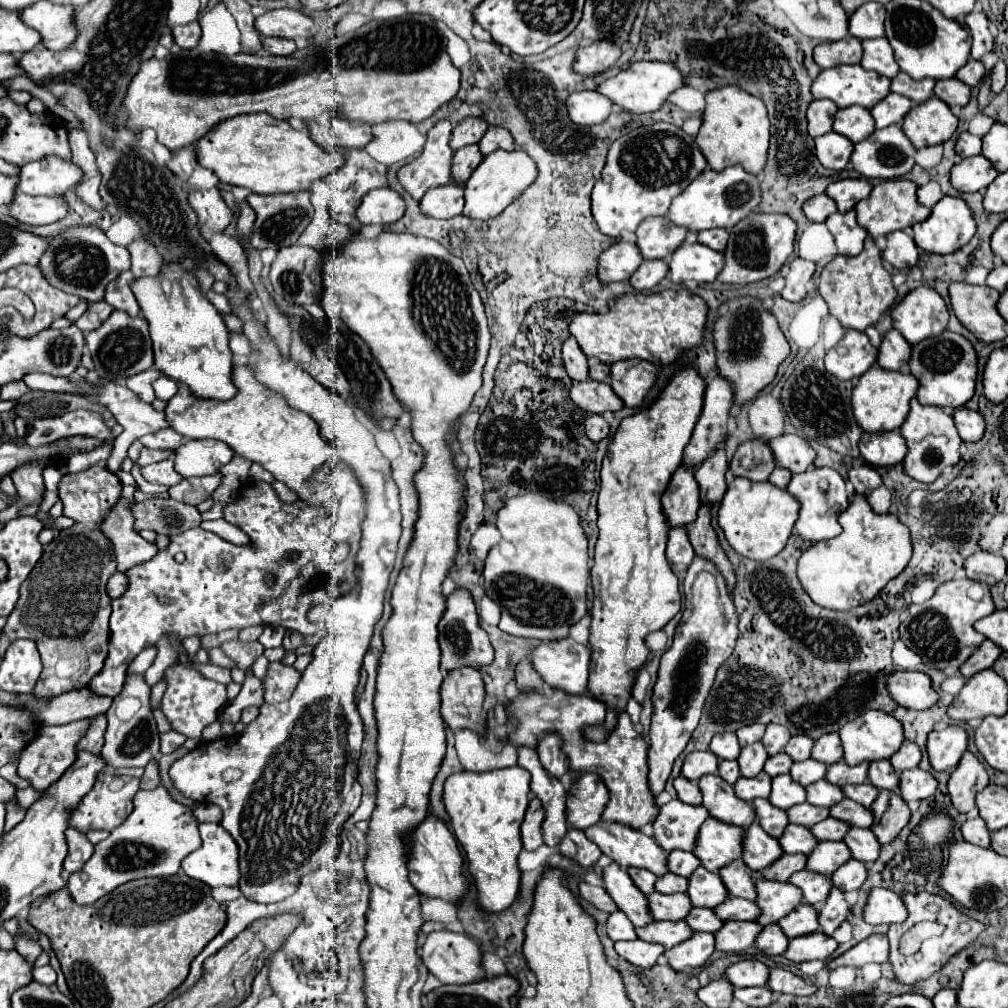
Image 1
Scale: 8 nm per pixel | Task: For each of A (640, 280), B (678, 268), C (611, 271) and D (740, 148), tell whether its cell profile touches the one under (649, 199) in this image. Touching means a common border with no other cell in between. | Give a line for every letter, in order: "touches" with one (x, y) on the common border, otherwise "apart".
A: apart
B: apart
C: touches (624, 240)
D: touches (700, 149)

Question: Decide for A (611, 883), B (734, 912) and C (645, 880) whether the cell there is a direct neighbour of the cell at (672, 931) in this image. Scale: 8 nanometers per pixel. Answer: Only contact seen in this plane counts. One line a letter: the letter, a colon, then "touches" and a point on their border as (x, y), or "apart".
A: touches (644, 925)
B: apart
C: apart

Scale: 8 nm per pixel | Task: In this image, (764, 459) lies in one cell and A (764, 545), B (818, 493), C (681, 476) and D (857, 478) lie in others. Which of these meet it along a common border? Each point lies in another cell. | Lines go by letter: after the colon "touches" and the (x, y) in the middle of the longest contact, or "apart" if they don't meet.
A: touches (751, 479)
B: apart
C: apart
D: apart

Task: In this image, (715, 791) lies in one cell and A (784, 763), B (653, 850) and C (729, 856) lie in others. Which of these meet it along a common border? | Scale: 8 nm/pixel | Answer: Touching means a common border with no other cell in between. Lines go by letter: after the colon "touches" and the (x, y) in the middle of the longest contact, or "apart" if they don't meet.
A: apart
B: apart
C: touches (725, 822)

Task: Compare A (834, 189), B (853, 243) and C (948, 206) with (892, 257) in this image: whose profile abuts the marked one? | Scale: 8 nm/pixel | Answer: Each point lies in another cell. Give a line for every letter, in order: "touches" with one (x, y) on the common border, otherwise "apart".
A: apart
B: apart
C: touches (915, 243)

